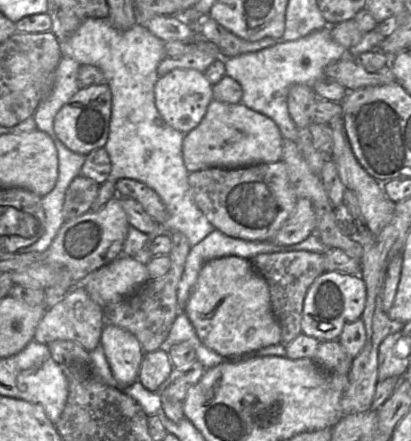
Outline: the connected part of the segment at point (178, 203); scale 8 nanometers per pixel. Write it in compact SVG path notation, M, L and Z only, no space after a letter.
M86 18L73 35L66 41L59 42L63 57L70 57L80 65L92 65L100 68L105 77L105 83L112 94L112 113L108 140L104 146L109 154L112 169L109 180L115 184L119 179L128 178L140 181L153 189L163 201L168 219L158 224L149 234L149 243L159 235L183 233L191 246L187 256L183 275L178 284L178 305L180 313L176 317L163 348L188 341L196 350L196 359L208 369L221 363L237 363L254 357L286 356L285 345L278 343L250 353L236 356L222 356L206 347L195 331L194 326L184 310L192 290L196 284L202 267L209 260L239 256L250 260L260 253L310 251L325 253L328 248L320 241L315 233L305 240L293 245L275 245L270 241L252 242L230 237L212 225L203 212L198 208L189 184L189 172L183 159L182 133L168 125L155 106L154 88L159 79L157 68L165 59L165 42L147 28L136 23L126 31L116 29L109 18Z

